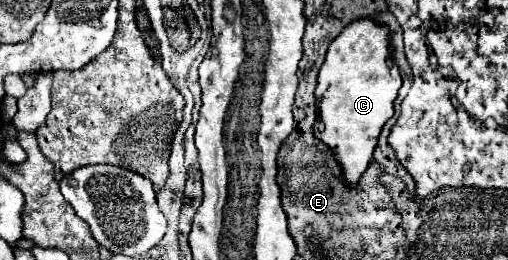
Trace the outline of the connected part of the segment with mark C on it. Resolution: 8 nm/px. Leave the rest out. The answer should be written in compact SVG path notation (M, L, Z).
M358 19L356 23L350 23L328 47L326 61L318 73L318 87L316 87L316 111L318 111L318 129L316 137L326 143L332 153L336 155L336 161L342 167L344 181L348 187L356 187L360 175L366 171L366 167L372 161L372 153L378 143L378 135L382 125L394 115L394 99L398 95L398 89L402 85L398 67L394 63L390 37L384 27L372 23L370 19Z

